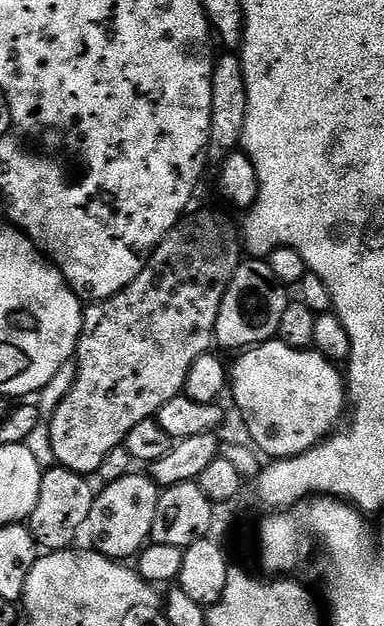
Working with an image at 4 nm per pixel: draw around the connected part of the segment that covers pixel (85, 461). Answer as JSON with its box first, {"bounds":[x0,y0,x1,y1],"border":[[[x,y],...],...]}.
{"bounds":[49,211,243,477],"border":[[[201,211],[198,215],[193,214],[186,214],[177,226],[170,229],[165,240],[153,250],[153,256],[147,261],[143,273],[139,273],[139,277],[135,277],[135,281],[131,281],[127,289],[115,293],[109,299],[102,299],[84,308],[85,328],[81,331],[81,340],[77,343],[75,356],[75,364],[77,363],[78,369],[81,370],[81,376],[74,381],[69,396],[54,409],[53,420],[49,423],[49,441],[57,457],[56,462],[60,466],[86,477],[96,476],[100,472],[103,461],[107,458],[107,453],[111,453],[111,449],[122,446],[125,438],[131,433],[131,429],[139,425],[139,421],[154,418],[159,409],[163,409],[177,395],[182,394],[195,361],[199,361],[199,357],[210,354],[214,350],[219,305],[223,305],[223,297],[227,293],[227,285],[231,285],[231,277],[235,277],[235,269],[243,262],[243,239],[239,234],[238,224],[236,227],[227,216],[220,215],[217,211]]]}

